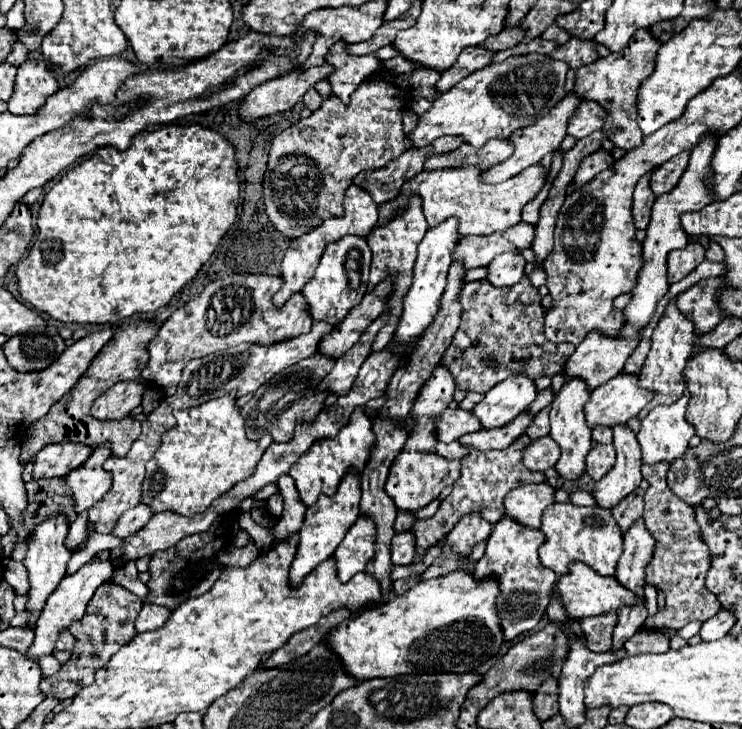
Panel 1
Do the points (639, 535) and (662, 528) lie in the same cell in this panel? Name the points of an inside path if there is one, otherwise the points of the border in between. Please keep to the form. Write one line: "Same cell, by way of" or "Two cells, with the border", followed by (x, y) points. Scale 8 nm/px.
Two cells, with the border (642, 517), (647, 530), (651, 531), (656, 540), (653, 559), (649, 566), (647, 566), (646, 584)

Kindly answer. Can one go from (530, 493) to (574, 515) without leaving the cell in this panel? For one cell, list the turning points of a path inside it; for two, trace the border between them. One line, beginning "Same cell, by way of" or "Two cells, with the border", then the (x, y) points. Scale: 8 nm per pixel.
Two cells, with the border (540, 529), (542, 524), (543, 512), (546, 512), (546, 509), (555, 503)

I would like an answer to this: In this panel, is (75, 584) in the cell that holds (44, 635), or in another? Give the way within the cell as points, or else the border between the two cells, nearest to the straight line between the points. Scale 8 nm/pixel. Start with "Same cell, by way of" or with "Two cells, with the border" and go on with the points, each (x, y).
Same cell, by way of (61, 609)

